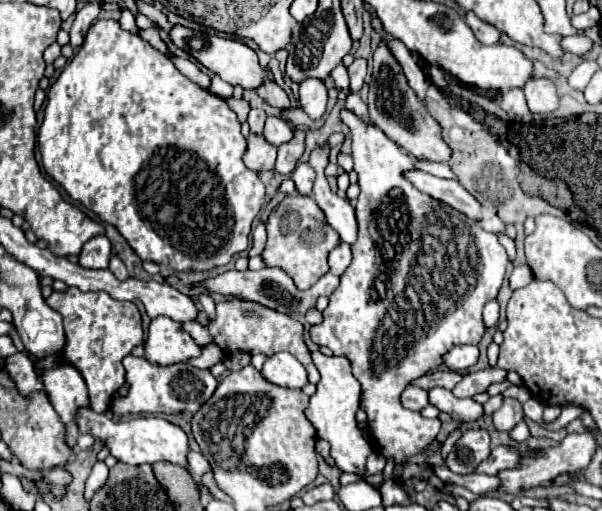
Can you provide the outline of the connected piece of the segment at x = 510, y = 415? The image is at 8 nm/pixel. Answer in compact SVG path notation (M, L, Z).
M503 399L503 405L493 413L493 423L499 431L511 431L523 419L523 407L517 399Z

